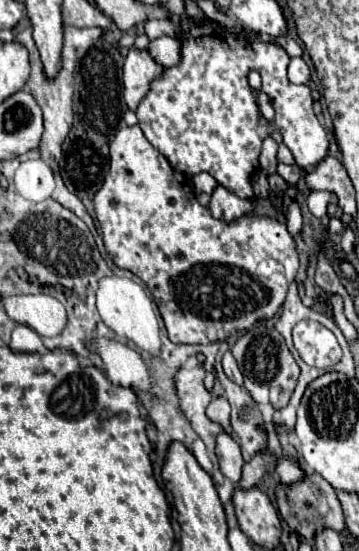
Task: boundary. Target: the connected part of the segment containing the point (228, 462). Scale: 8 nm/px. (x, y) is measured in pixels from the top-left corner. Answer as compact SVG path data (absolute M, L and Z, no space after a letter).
M227 433L217 437L217 459L219 459L219 467L221 473L231 481L231 483L239 483L241 481L241 467L243 467L243 457L241 457L241 449L237 445L235 439L231 439Z

